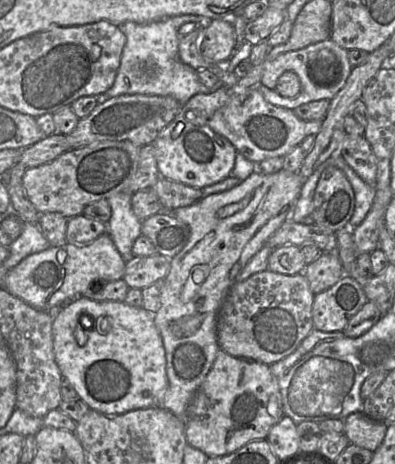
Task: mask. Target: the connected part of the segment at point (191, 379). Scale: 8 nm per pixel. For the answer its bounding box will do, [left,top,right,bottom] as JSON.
[154,168,304,419]

